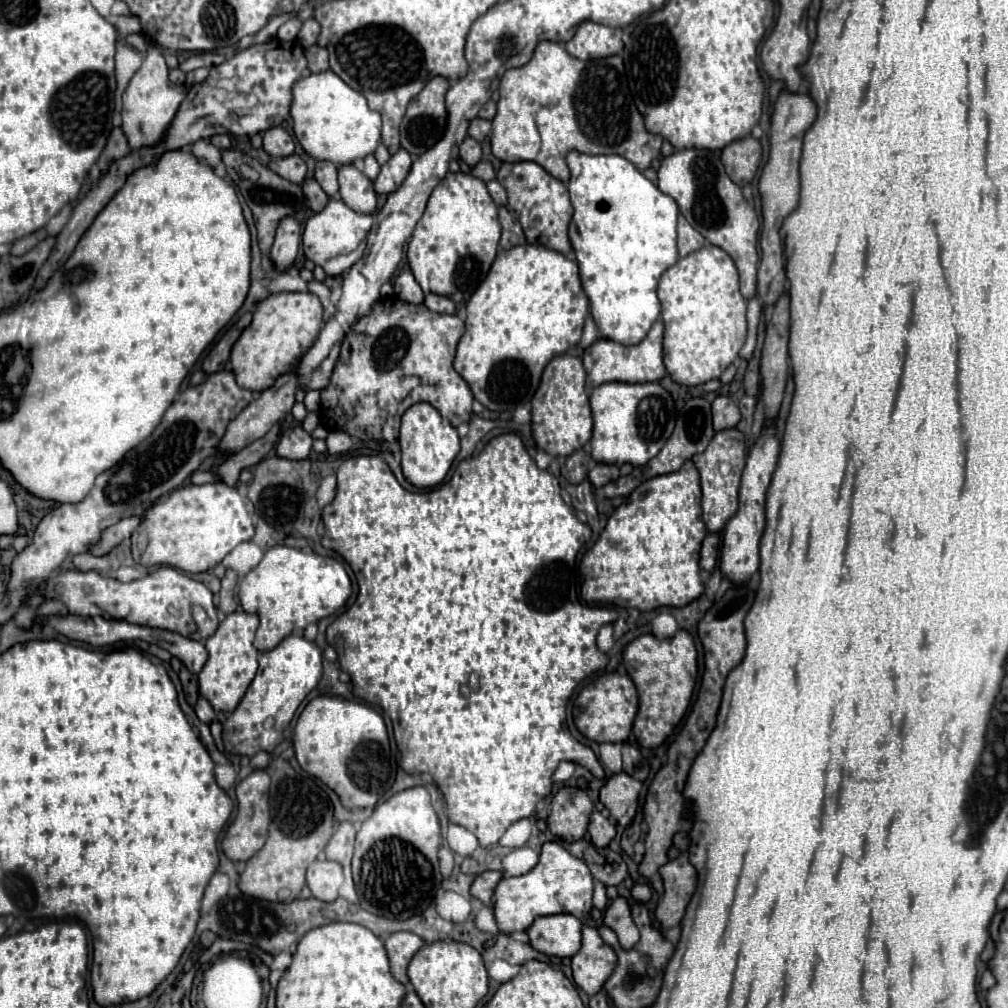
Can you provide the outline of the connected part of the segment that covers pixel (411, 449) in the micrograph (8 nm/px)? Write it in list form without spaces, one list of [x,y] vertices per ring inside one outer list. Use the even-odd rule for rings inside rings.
[[[416,403],[406,411],[406,415],[402,415],[400,447],[402,447],[404,477],[412,485],[424,489],[442,483],[442,479],[452,467],[454,457],[460,451],[460,439],[456,429],[450,423],[446,423],[430,403]]]

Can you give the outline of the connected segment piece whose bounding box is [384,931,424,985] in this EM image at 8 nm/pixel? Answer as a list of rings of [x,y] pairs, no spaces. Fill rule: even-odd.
[[[398,931],[398,933],[392,933],[384,945],[386,945],[386,951],[388,951],[388,959],[390,959],[390,969],[392,969],[392,975],[396,981],[400,981],[402,985],[408,985],[408,975],[406,975],[406,969],[408,969],[408,963],[410,959],[414,957],[414,953],[422,947],[422,939],[416,935],[416,933],[410,933],[410,931]]]

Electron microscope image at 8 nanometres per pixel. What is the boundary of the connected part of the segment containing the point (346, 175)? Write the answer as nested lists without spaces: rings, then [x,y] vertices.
[[[354,163],[338,167],[338,183],[340,197],[348,207],[370,213],[376,209],[376,191],[372,189],[372,181]]]

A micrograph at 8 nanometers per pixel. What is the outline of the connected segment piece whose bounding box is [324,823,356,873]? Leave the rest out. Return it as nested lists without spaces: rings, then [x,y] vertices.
[[[340,823],[336,827],[330,843],[324,849],[326,859],[338,861],[346,869],[346,873],[348,873],[348,867],[350,867],[352,851],[354,851],[354,835],[356,835],[356,831],[354,831],[352,823]]]

